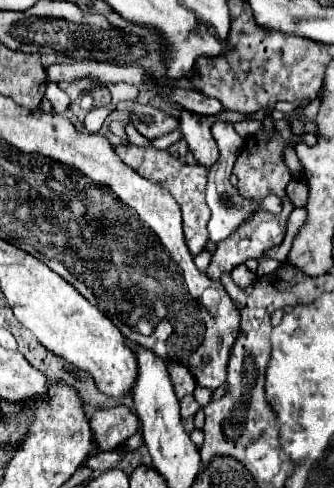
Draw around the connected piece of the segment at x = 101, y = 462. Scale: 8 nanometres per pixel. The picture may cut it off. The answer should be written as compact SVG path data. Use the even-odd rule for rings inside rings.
M99 452L99 454L91 454L91 456L85 460L85 464L87 464L89 468L93 468L93 470L103 472L103 470L115 468L115 466L119 464L119 460L123 458L123 454L125 454L125 452Z

